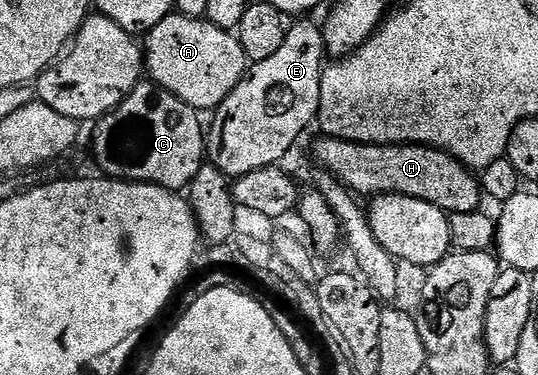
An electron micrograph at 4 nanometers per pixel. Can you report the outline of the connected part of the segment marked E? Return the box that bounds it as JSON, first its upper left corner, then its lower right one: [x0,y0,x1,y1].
[207,19,327,178]

